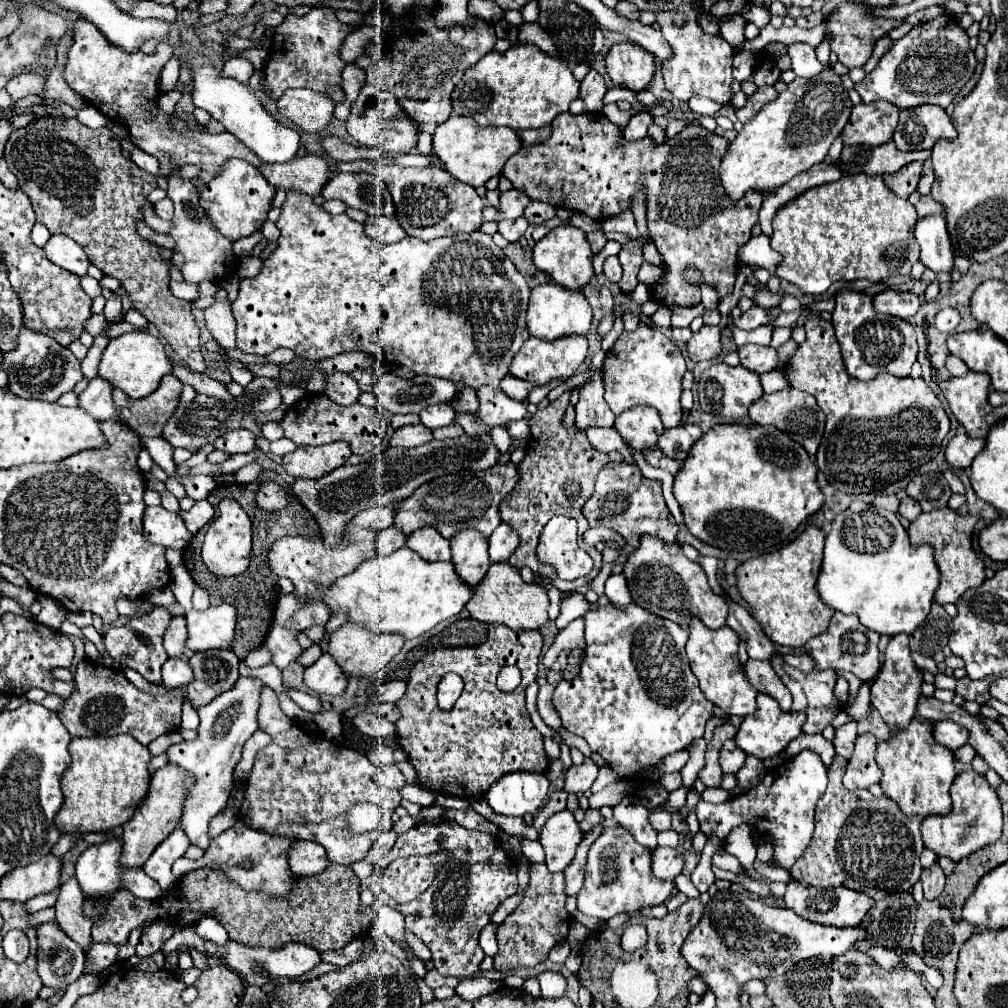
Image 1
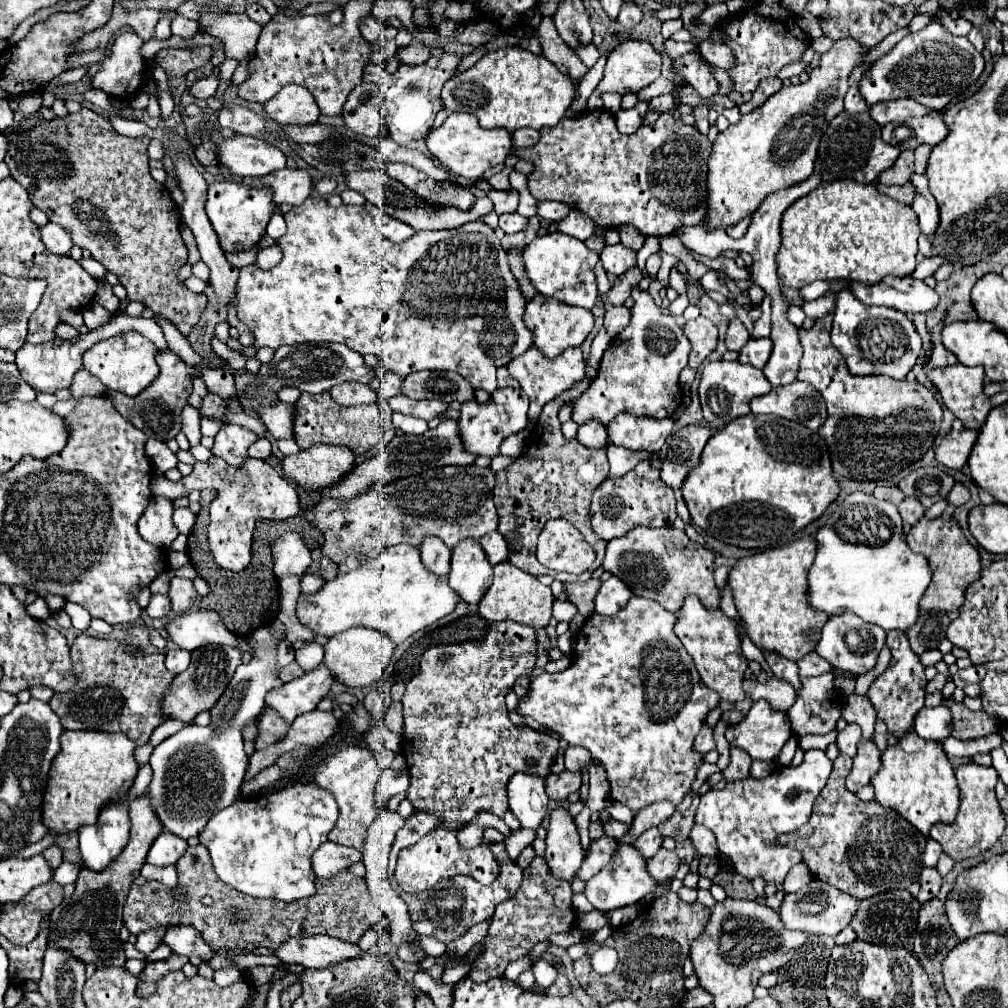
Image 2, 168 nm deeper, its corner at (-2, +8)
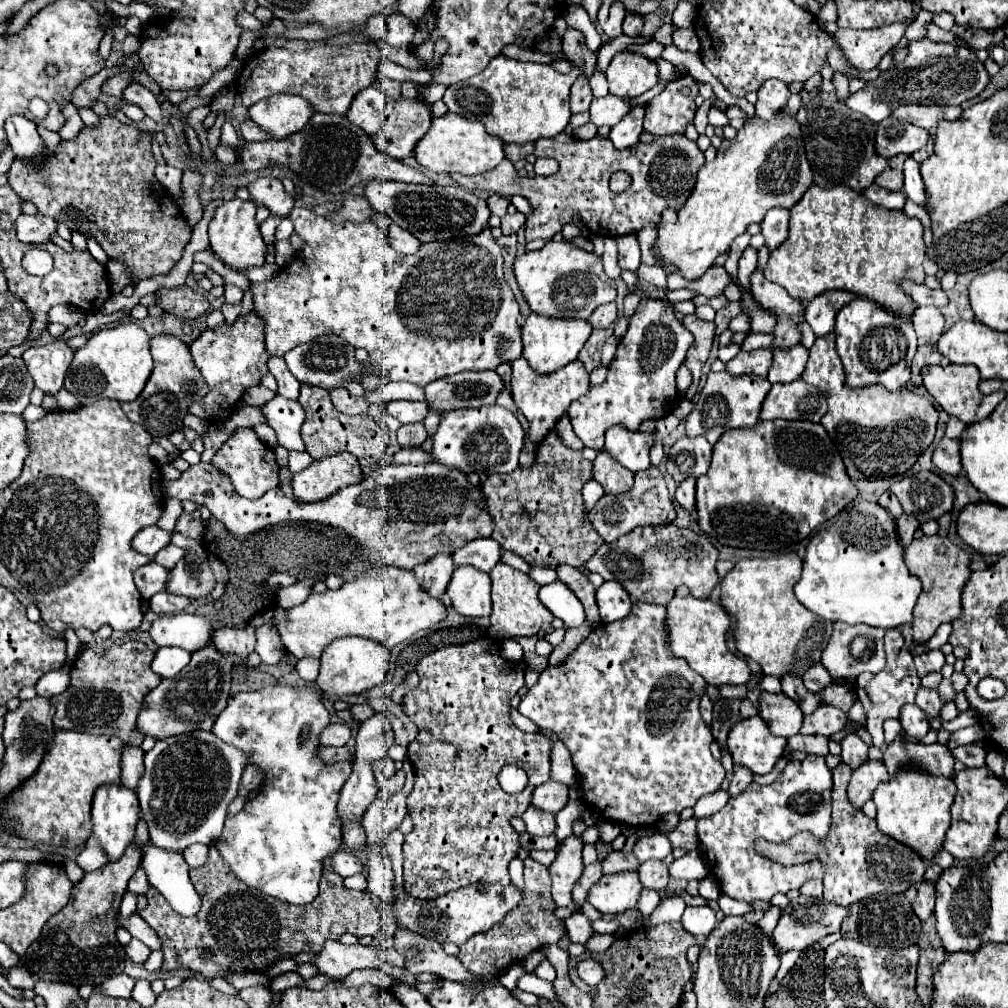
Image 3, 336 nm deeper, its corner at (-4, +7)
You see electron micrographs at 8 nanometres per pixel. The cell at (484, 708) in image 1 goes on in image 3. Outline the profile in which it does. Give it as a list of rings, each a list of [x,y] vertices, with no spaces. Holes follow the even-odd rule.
[[[478,638],[474,642],[466,642],[466,644],[460,644],[460,646],[446,646],[446,648],[440,648],[428,656],[424,656],[418,666],[416,666],[416,672],[420,676],[420,684],[414,692],[408,692],[404,696],[404,712],[408,714],[408,718],[418,726],[418,736],[414,742],[408,744],[408,758],[410,758],[410,764],[414,768],[414,776],[416,776],[416,784],[414,784],[414,790],[412,794],[408,796],[408,814],[412,816],[412,822],[414,822],[414,828],[412,832],[406,836],[406,842],[404,842],[404,890],[412,896],[412,898],[420,898],[420,900],[430,900],[430,898],[438,898],[442,894],[446,894],[448,890],[456,890],[456,888],[462,888],[462,886],[468,886],[468,884],[474,884],[474,882],[500,882],[500,884],[508,884],[510,882],[510,876],[508,876],[508,862],[516,856],[518,848],[520,848],[520,842],[518,842],[518,832],[510,826],[510,818],[512,816],[520,816],[530,800],[532,800],[532,792],[538,784],[544,784],[550,780],[550,750],[552,750],[552,740],[546,738],[546,736],[528,736],[524,734],[522,730],[518,730],[510,718],[508,718],[508,710],[510,710],[510,698],[524,686],[524,668],[526,664],[522,664],[524,660],[520,662],[512,662],[512,660],[504,660],[500,656],[500,640],[494,640],[494,638]],[[506,764],[516,764],[520,766],[526,774],[528,774],[528,786],[518,792],[518,794],[508,794],[500,788],[498,784],[498,772],[506,766]]]

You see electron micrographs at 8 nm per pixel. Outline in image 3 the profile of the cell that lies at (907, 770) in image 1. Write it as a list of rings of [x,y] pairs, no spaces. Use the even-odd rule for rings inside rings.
[[[900,768],[888,782],[880,782],[874,790],[872,800],[878,808],[878,828],[898,842],[914,848],[924,860],[932,860],[932,856],[942,848],[944,834],[950,826],[950,806],[956,796],[956,784],[952,778],[928,776],[924,770]]]

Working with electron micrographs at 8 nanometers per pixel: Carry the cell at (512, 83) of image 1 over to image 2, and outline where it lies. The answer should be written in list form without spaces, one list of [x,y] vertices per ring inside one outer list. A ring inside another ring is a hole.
[[[522,47],[498,49],[484,55],[476,65],[444,83],[440,99],[448,111],[476,115],[482,129],[504,127],[510,133],[522,127],[554,127],[572,103],[574,85],[546,57],[532,55]]]

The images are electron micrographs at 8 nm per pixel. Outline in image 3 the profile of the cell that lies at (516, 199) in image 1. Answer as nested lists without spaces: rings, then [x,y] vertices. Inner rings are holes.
[[[492,194],[492,196],[488,198],[488,208],[492,210],[492,214],[496,214],[496,216],[500,216],[500,218],[506,214],[508,206],[510,206],[510,200],[504,198],[504,196],[500,196],[500,194]]]

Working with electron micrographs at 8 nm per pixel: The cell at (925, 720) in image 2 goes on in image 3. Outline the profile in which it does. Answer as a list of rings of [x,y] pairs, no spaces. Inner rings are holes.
[[[908,704],[900,712],[900,722],[906,734],[910,734],[914,740],[922,740],[930,732],[930,722],[924,710],[920,710],[916,704]]]

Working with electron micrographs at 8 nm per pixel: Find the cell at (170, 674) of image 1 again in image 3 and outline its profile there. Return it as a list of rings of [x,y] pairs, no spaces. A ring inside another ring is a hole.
[[[160,648],[152,660],[152,670],[162,678],[176,676],[190,662],[190,652],[182,648]]]

